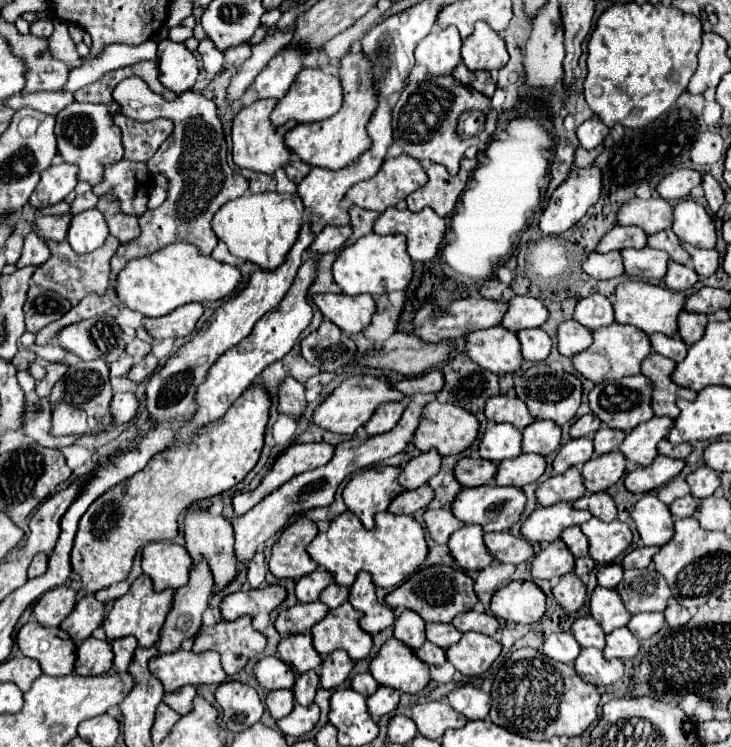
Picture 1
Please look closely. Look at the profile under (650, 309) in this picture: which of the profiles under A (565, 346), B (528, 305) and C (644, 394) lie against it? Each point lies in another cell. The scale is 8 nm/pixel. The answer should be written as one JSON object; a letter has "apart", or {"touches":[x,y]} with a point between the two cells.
{"A":"apart","B":"apart","C":"apart"}

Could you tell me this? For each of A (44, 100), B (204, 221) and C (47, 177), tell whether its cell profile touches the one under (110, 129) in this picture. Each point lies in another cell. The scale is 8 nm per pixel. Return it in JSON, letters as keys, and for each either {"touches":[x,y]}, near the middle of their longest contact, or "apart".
{"A":{"touches":[63,108]},"B":{"touches":[116,104]},"C":{"touches":[76,166]}}

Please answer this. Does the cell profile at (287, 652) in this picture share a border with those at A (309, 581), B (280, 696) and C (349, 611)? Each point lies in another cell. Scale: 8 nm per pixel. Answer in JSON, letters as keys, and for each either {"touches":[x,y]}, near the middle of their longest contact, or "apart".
{"A":"apart","B":"apart","C":{"touches":[313,646]}}

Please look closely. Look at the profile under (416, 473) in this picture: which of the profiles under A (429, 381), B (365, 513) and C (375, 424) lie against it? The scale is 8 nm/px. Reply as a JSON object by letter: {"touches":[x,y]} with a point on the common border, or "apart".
{"A":"apart","B":{"touches":[398,480]},"C":"apart"}

